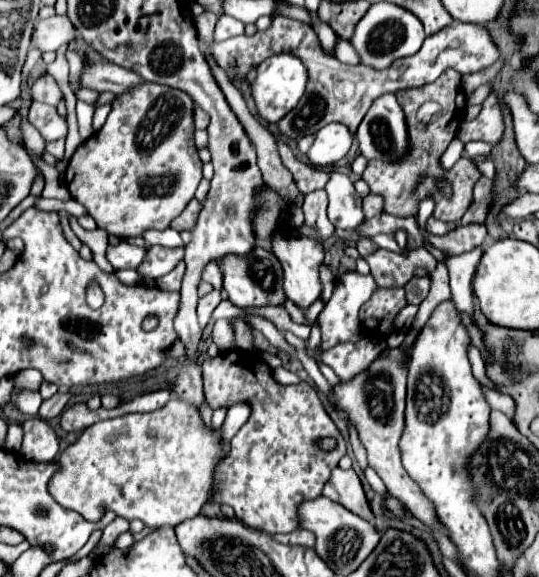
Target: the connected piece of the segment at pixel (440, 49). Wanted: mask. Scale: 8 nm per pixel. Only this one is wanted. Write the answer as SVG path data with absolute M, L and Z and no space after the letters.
M273 17L273 23L269 29L257 31L251 37L239 35L239 37L223 41L223 43L211 43L211 47L205 47L203 43L199 43L199 45L201 45L201 51L211 53L221 67L231 67L237 61L237 71L241 71L243 77L247 75L251 63L255 63L255 61L261 63L263 59L267 59L275 53L289 53L291 51L307 65L307 69L309 69L307 93L303 95L299 105L291 113L287 113L287 117L283 117L279 121L281 135L285 135L289 139L301 139L303 135L317 133L321 127L325 127L327 123L333 123L333 121L345 123L351 131L355 131L359 127L359 123L363 121L365 113L369 111L371 103L377 97L381 97L383 93L397 93L401 89L411 89L411 87L421 87L421 85L433 83L447 67L453 67L459 73L473 73L473 71L493 65L499 59L499 47L493 43L491 33L485 27L467 25L467 23L459 23L459 21L453 21L451 27L443 29L443 33L435 33L435 37L427 37L427 41L419 49L419 53L399 59L383 71L375 71L365 65L351 67L351 65L337 61L335 57L329 57L319 47L319 39L307 23L293 21L287 17Z

